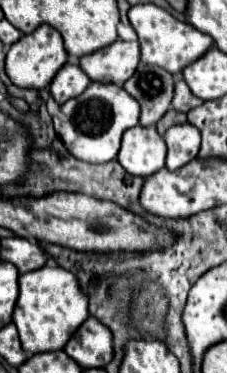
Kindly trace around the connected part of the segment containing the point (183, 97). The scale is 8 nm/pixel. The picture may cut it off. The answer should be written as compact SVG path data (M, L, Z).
M178 80L176 82L176 90L174 90L174 100L172 100L172 108L178 110L178 112L190 112L192 108L200 106L202 100L198 100L190 88L186 86L184 80Z

